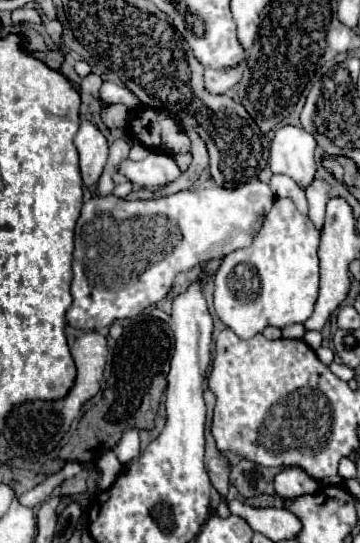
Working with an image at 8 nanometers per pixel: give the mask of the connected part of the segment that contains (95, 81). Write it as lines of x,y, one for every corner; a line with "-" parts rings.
91,72
87,78
83,78
83,80
81,80
81,84
75,84
75,82
71,82
71,84
73,84
73,88
75,88
75,90
83,90
83,92
87,92
87,94
99,96
99,88
101,88
103,80
101,80
101,76
99,76
99,74

